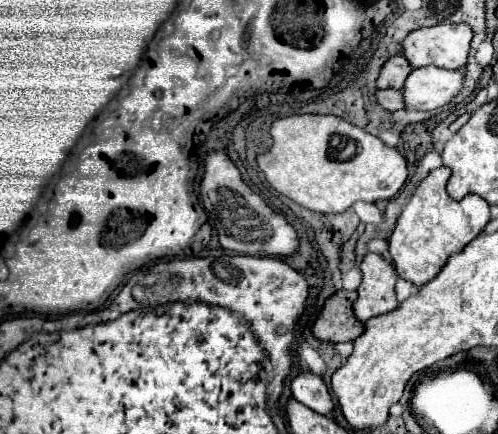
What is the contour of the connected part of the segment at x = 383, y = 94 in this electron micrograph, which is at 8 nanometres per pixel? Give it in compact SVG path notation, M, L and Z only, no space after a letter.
M376 90L374 92L374 98L376 98L376 104L388 112L394 112L394 110L402 110L404 104L402 104L402 96L398 90Z

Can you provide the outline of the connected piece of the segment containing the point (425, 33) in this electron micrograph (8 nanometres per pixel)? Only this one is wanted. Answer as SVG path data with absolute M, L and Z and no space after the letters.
M438 24L432 28L418 28L410 32L402 42L402 56L412 68L418 66L438 66L446 70L456 70L466 64L468 50L470 50L472 32L466 24Z

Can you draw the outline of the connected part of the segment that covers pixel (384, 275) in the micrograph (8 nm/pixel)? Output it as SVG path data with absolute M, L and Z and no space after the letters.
M366 254L362 260L362 284L358 288L358 298L354 300L354 316L366 322L374 316L392 312L396 304L394 286L398 276L394 274L390 262L384 256Z

